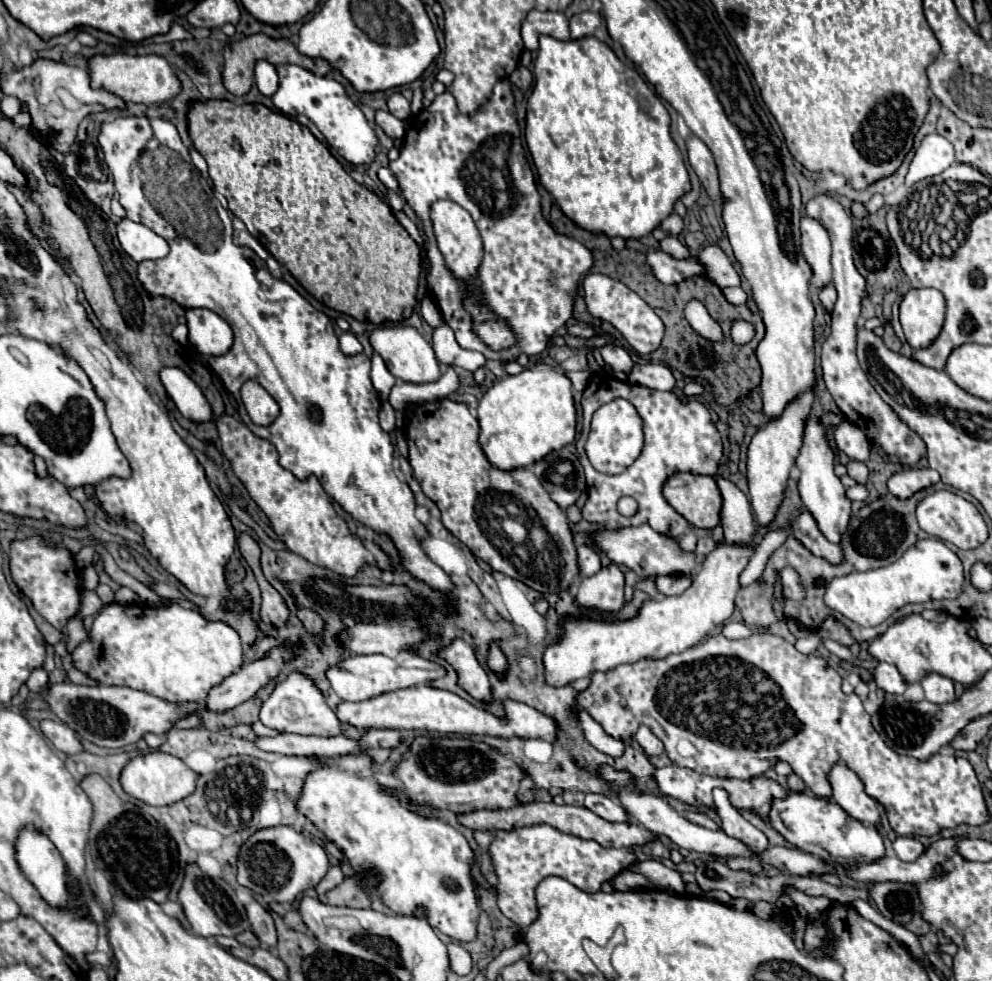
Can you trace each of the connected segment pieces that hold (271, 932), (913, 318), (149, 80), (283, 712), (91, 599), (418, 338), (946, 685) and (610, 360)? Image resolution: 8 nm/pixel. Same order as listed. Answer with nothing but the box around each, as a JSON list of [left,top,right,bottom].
[[246,901,276,945],[900,289,946,349],[88,55,180,105],[260,673,360,737],[76,589,104,619],[370,327,440,383],[922,673,956,705],[600,345,632,373]]

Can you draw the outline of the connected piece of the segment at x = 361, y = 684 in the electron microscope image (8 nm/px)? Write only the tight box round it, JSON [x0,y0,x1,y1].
[326,651,446,701]

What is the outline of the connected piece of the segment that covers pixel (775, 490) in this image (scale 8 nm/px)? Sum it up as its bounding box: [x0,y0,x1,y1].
[748,393,816,541]

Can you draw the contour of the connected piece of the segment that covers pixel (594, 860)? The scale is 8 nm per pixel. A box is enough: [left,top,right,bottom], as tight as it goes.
[490,823,636,929]

